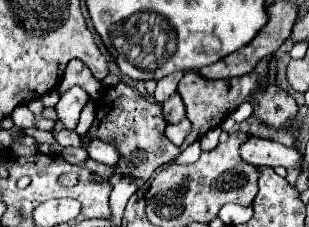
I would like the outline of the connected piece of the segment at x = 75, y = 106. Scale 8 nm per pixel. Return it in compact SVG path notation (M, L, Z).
M73 86L69 88L57 102L55 106L55 112L57 112L57 118L65 124L67 130L73 130L77 126L77 120L79 120L79 112L83 108L83 104L89 100L89 94L81 88L81 86Z

